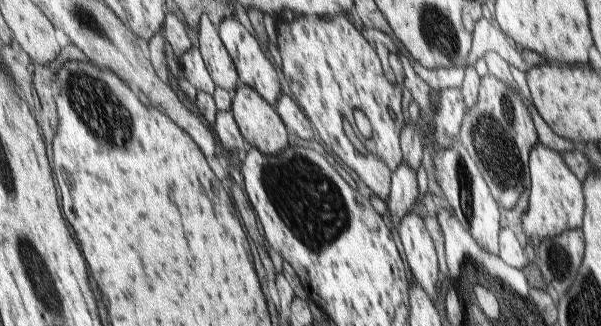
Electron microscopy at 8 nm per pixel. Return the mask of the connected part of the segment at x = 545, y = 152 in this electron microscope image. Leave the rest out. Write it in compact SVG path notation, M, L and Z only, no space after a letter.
M537 142L531 147L527 166L531 184L527 208L521 215L521 229L534 249L534 246L546 238L560 235L566 230L580 228L585 201L582 201L583 187L580 187L578 179L570 173L558 152Z

